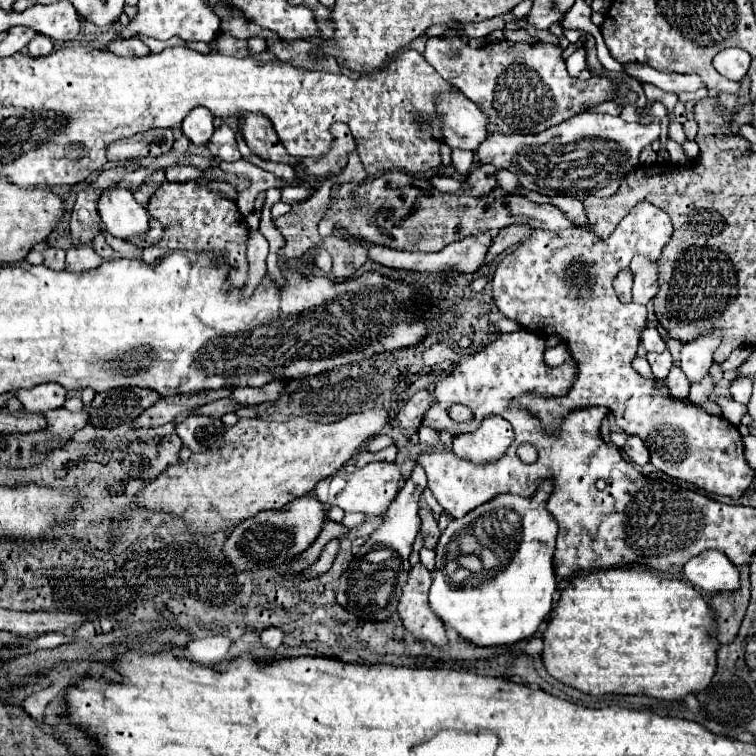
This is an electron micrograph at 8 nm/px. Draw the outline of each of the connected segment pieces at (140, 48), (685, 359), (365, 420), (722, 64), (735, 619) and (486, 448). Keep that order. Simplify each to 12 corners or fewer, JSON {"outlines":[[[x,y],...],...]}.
{"outlines":[[[137,37],[111,41],[109,51],[119,57],[149,55]],[[719,333],[699,335],[681,349],[681,369],[691,383],[713,363]],[[239,419],[135,503],[197,529],[281,509],[391,423]],[[723,49],[715,69],[731,81],[741,81],[751,55],[743,49]],[[741,565],[741,587],[709,599],[717,611],[721,645],[737,637],[749,605],[749,565]],[[485,417],[477,433],[455,437],[460,458],[485,465],[511,443],[511,423]]]}

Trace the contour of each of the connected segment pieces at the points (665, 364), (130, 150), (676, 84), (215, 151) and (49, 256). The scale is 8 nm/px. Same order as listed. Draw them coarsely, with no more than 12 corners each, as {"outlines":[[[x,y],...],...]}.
{"outlines":[[[649,353],[655,377],[665,379],[671,369],[671,353],[661,355]],[[149,129],[109,145],[111,163],[159,157],[171,129]],[[645,65],[625,71],[667,93],[687,93],[703,87],[697,75],[665,73]],[[225,123],[207,147],[215,159],[239,161],[235,133]],[[43,249],[43,263],[51,269],[65,267],[65,251]]]}

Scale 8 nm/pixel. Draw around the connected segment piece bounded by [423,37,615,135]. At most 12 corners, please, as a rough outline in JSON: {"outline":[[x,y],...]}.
{"outline":[[427,41],[425,59],[489,115],[541,133],[613,99],[551,43]]}

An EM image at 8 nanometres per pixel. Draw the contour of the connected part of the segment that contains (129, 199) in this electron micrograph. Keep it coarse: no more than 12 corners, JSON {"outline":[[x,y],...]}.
{"outline":[[105,189],[105,231],[131,239],[149,231],[149,213],[129,189]]}

